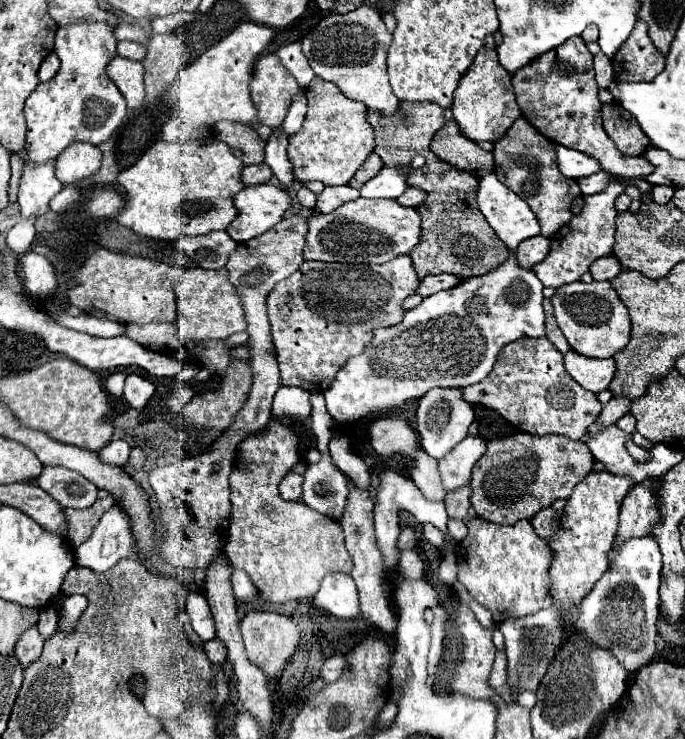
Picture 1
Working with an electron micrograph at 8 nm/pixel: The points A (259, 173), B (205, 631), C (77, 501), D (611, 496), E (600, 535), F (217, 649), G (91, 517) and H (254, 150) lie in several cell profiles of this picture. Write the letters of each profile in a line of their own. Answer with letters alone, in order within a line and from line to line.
A
B
C
D E
F
G
H

